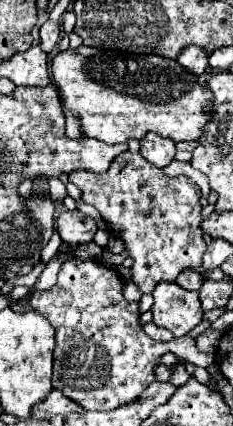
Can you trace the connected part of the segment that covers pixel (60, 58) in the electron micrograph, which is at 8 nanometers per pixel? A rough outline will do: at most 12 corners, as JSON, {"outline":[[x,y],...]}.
{"outline":[[61,51],[51,83],[81,133],[197,141],[207,85],[161,55]]}

